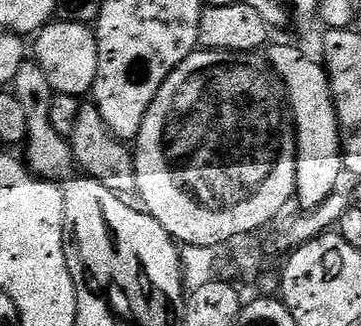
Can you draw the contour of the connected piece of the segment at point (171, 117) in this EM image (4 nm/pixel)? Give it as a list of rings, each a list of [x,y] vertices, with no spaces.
[[[201,48],[194,51],[183,60],[183,62],[170,73],[164,80],[164,84],[160,88],[160,92],[156,92],[156,100],[152,100],[152,104],[148,108],[148,112],[144,116],[144,124],[140,128],[136,141],[132,146],[134,152],[134,185],[136,187],[137,197],[142,197],[141,205],[147,214],[152,215],[155,220],[165,228],[168,233],[174,237],[174,241],[182,246],[188,245],[204,245],[221,247],[221,242],[230,242],[233,238],[238,238],[241,234],[250,234],[253,230],[258,230],[261,226],[266,225],[290,200],[295,197],[294,189],[296,188],[296,136],[294,135],[294,117],[290,115],[290,107],[286,104],[286,87],[282,85],[282,79],[278,77],[270,68],[269,61],[262,62],[253,53],[238,54],[234,50],[203,50]]]

